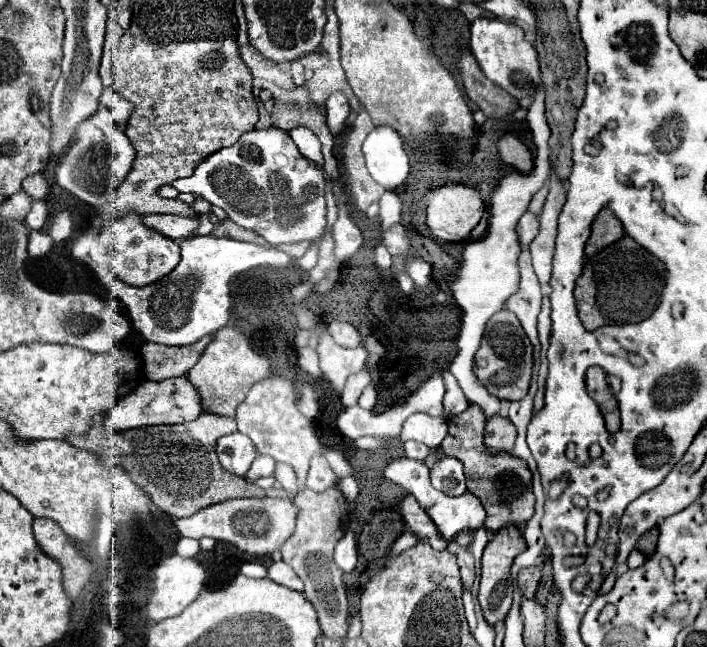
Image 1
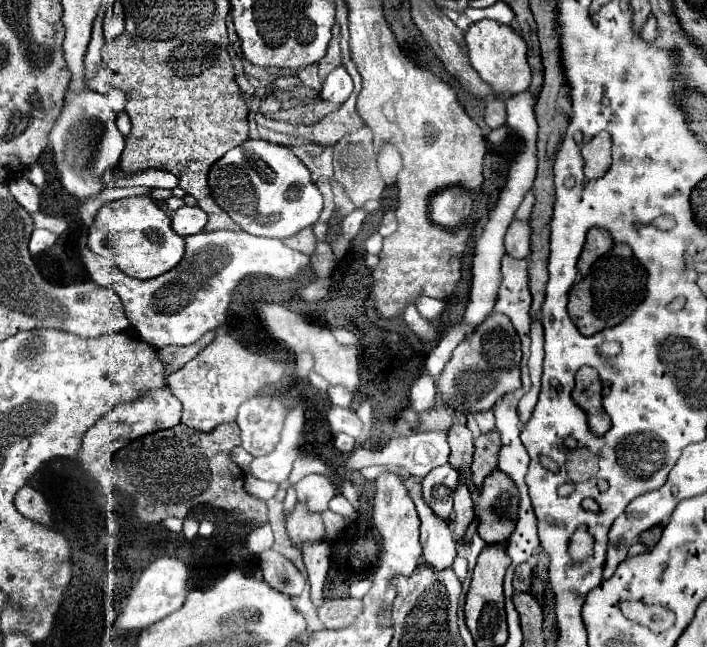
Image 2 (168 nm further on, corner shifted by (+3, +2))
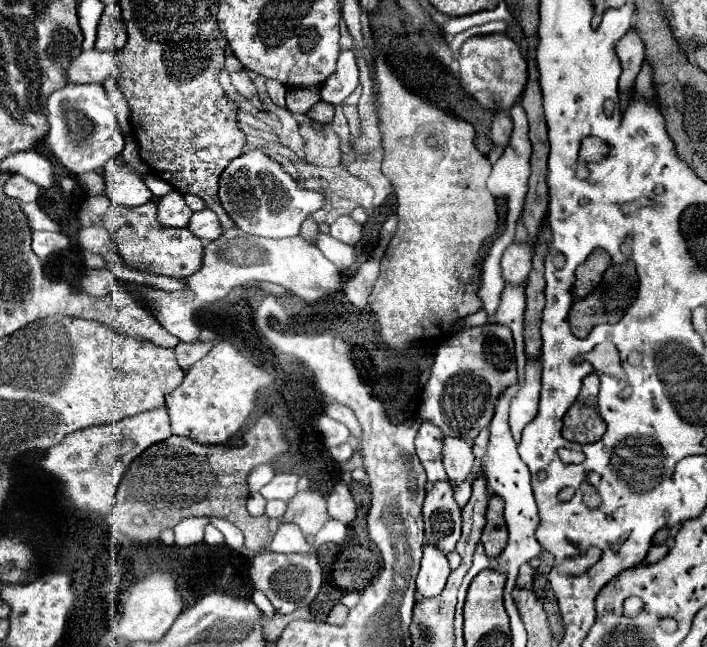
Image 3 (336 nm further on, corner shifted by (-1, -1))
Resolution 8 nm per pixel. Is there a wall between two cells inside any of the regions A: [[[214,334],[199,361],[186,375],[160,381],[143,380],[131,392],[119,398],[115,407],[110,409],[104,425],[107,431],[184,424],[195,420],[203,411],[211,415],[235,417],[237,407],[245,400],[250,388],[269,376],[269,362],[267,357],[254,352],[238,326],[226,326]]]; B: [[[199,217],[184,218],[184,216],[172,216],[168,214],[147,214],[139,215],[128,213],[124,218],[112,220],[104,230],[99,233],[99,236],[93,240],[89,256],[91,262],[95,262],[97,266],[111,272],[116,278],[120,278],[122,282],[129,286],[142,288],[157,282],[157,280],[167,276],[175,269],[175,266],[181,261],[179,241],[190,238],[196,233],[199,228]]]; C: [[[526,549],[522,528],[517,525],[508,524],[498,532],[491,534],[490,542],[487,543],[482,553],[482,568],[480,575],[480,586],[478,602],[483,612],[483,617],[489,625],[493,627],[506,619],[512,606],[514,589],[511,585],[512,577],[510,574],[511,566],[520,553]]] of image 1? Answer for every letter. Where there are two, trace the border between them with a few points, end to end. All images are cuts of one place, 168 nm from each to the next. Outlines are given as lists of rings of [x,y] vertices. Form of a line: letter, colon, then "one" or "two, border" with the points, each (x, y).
A: two, border (186, 375), (198, 392), (201, 406), (204, 410)
B: two, border (141, 216), (140, 221), (146, 227), (154, 229), (178, 242)
C: one

